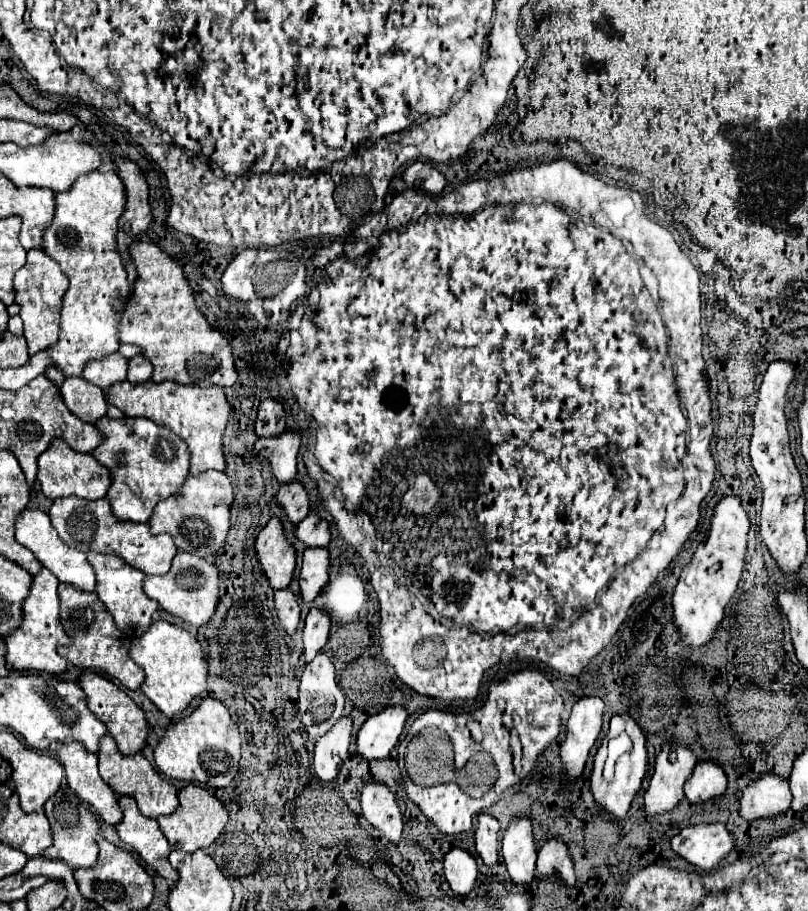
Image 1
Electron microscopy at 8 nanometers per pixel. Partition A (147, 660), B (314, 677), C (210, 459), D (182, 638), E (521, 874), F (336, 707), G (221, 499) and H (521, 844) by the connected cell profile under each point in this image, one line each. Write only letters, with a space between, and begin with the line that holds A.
A D
B F
C
E H
G

